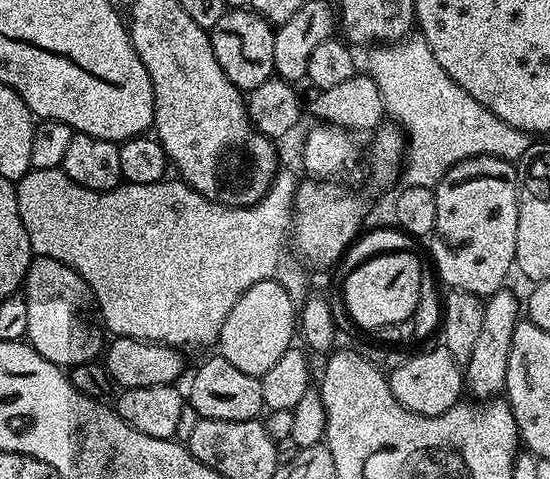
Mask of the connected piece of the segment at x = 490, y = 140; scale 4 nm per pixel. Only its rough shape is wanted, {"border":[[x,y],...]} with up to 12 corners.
{"border":[[425,39],[374,46],[367,74],[407,136],[403,179],[436,188],[530,132],[479,105]]}

